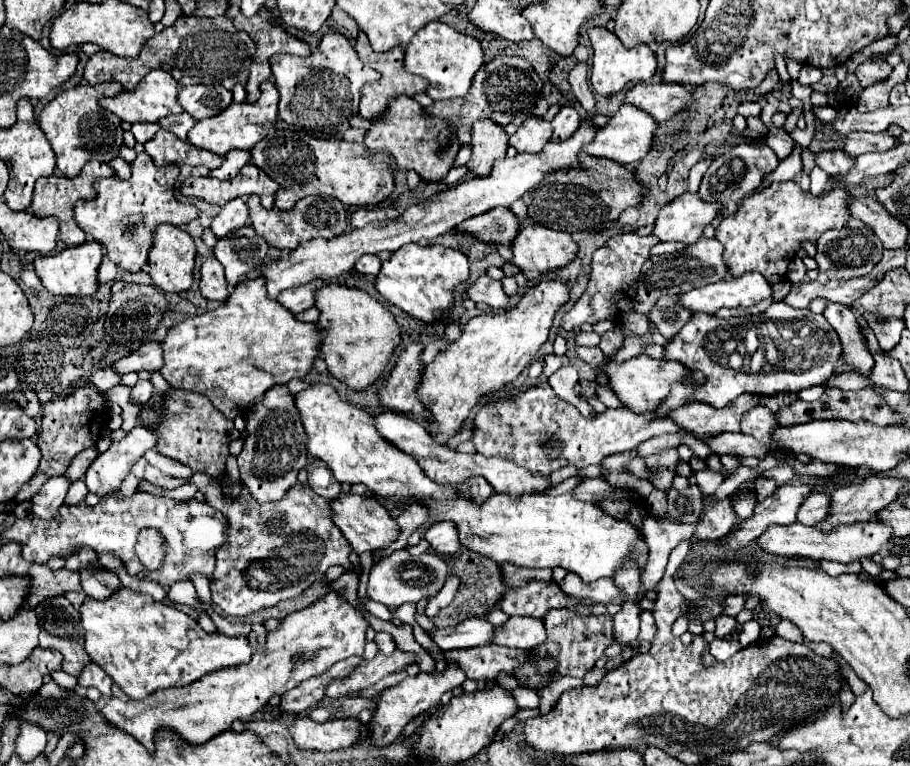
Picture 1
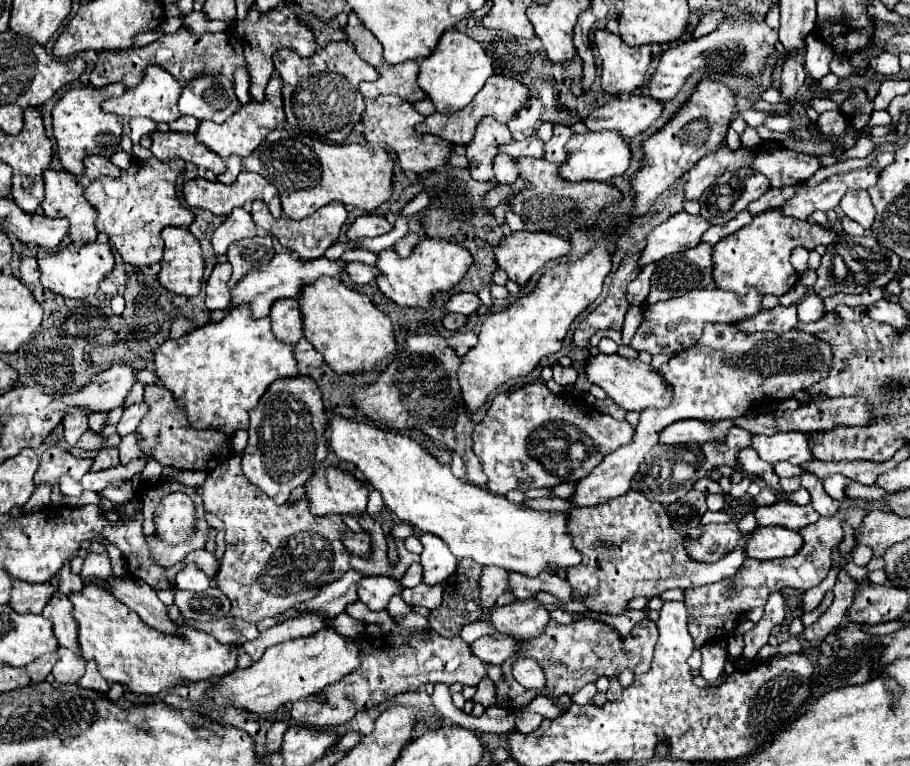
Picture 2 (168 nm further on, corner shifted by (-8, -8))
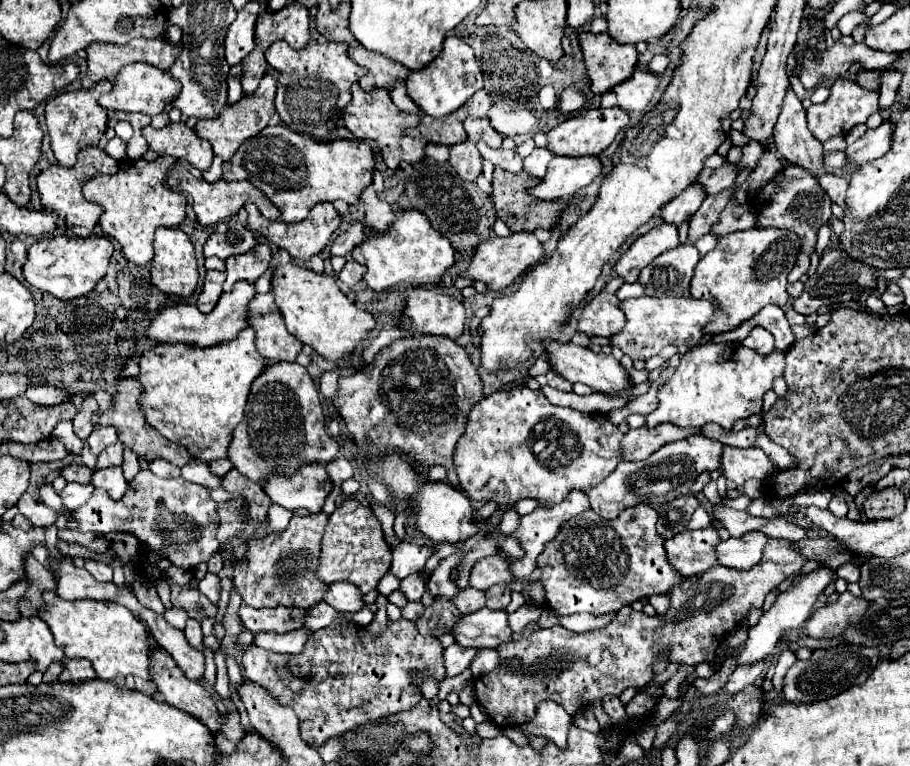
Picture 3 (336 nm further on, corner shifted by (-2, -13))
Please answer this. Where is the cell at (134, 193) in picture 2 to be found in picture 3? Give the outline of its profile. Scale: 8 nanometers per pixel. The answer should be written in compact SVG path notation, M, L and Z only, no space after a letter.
M157 156L155 160L123 160L117 174L97 174L83 186L85 198L103 206L103 214L99 218L103 234L115 240L121 246L123 256L137 266L153 260L153 234L157 228L175 228L185 220L187 200L165 184L175 162L177 160L171 156Z

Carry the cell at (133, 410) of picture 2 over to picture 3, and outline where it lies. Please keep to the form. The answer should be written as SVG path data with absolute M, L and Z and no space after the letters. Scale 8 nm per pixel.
M101 426L99 430L91 432L91 436L87 438L89 446L91 446L91 452L93 454L99 454L103 448L111 446L117 442L117 430L113 426Z

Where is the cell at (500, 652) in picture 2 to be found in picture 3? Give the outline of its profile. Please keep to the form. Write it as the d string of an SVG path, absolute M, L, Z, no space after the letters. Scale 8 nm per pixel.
M451 644L449 648L445 648L445 668L447 668L447 676L457 676L463 670L469 668L469 664L473 662L473 658L477 656L477 648L463 648L457 644Z

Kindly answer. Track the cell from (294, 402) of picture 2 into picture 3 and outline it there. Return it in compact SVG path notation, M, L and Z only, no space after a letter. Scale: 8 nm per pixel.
M297 362L271 364L255 382L247 400L243 422L233 430L229 446L229 460L233 466L253 482L265 482L273 472L291 476L301 464L335 460L339 444L325 432L325 418L319 392L305 370Z

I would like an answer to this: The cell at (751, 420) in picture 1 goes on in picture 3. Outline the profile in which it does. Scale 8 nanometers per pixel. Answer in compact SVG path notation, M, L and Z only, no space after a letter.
M701 434L689 436L685 440L665 444L665 448L659 448L647 460L621 462L613 474L609 474L601 484L587 488L585 494L591 500L591 508L599 516L613 520L613 516L617 516L617 512L623 512L637 504L653 506L653 504L659 504L659 498L675 500L677 496L689 494L693 480L701 472L705 472L705 470L713 472L713 470L721 468L721 454L723 454L723 444L719 440L711 440Z

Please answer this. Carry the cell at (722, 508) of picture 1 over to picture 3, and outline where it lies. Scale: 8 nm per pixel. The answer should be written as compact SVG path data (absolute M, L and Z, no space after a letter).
M711 526L699 530L683 530L665 542L669 562L685 578L707 572L717 566L715 546L721 542L719 532Z

